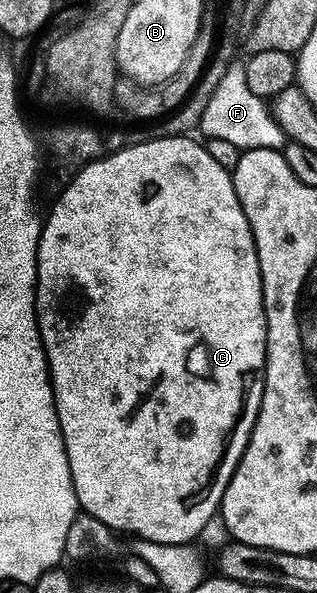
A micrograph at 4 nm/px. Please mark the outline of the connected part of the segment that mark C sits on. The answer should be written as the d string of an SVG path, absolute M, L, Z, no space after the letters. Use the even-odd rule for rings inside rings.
M185 135L128 143L123 149L77 169L43 218L36 256L36 322L48 357L48 372L52 374L58 423L79 508L117 534L133 533L136 539L172 545L195 542L208 520L217 516L222 495L252 435L260 410L266 351L262 275L250 223L242 211L242 203L238 203L231 172L222 168L201 142L199 145L192 139Z

